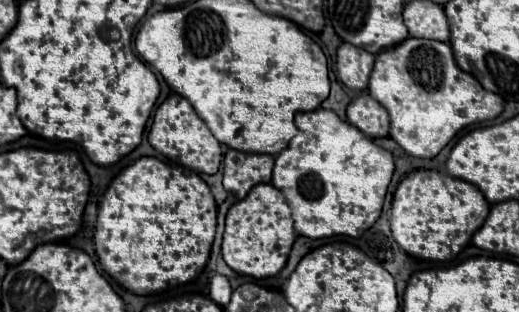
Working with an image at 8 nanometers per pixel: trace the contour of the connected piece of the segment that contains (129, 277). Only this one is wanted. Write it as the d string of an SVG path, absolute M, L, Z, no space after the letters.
M142 157L124 169L108 187L95 224L95 254L102 269L128 291L152 295L170 286L196 279L210 257L217 225L217 204L210 187L192 169L172 169L156 157Z

